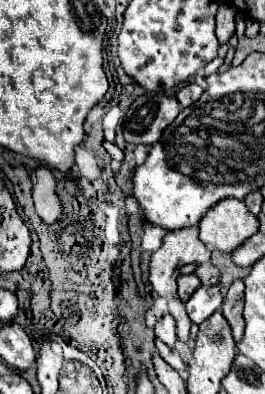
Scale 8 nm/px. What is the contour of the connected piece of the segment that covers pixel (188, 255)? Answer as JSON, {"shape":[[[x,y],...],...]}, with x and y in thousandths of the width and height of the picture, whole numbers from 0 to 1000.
{"shape":[[[740,574],[672,584],[672,589],[634,589],[619,599],[619,609],[611,609],[611,624],[566,655],[566,721],[596,741],[596,751],[611,751],[611,756],[634,761],[634,792],[664,807],[664,822],[672,822],[672,863],[679,868],[709,868],[717,863],[709,848],[717,848],[725,817],[717,817],[717,807],[702,797],[694,766],[672,756],[664,706],[679,701],[679,680],[694,670],[762,670],[762,665],[785,665],[785,660],[792,660],[792,635],[777,629],[777,619],[755,614],[747,579]]]}

